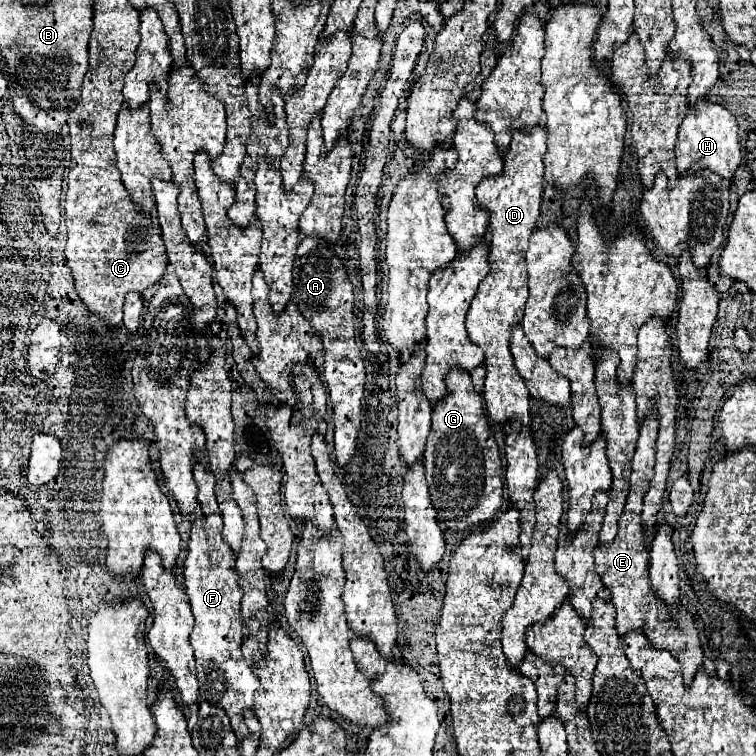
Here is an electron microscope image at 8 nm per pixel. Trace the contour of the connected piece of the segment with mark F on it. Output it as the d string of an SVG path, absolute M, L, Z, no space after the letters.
M202 463L194 465L194 481L198 485L198 503L204 517L196 519L190 529L188 555L184 559L184 585L194 615L194 629L190 633L190 645L194 647L196 671L200 693L212 705L222 707L232 719L232 727L238 731L238 739L244 739L242 715L244 709L252 709L254 693L258 689L258 677L246 665L242 657L242 615L238 587L238 573L234 571L236 555L222 539L222 515L214 497L214 475Z

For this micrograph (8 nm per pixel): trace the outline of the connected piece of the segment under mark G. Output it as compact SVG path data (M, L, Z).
M450 369L446 387L446 397L432 409L432 429L424 451L424 463L440 527L446 531L464 531L494 519L498 513L502 505L502 461L484 413L482 397L474 391L470 373Z

